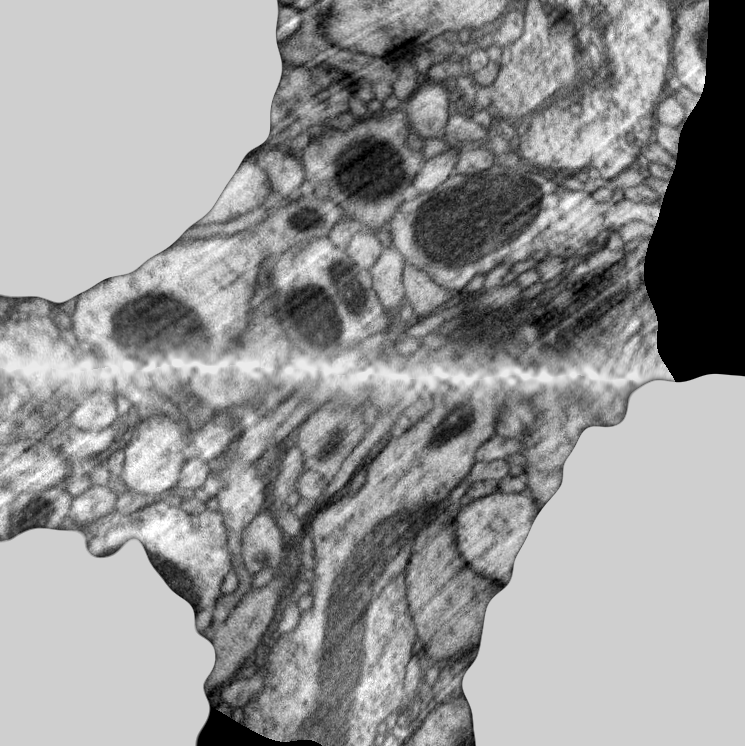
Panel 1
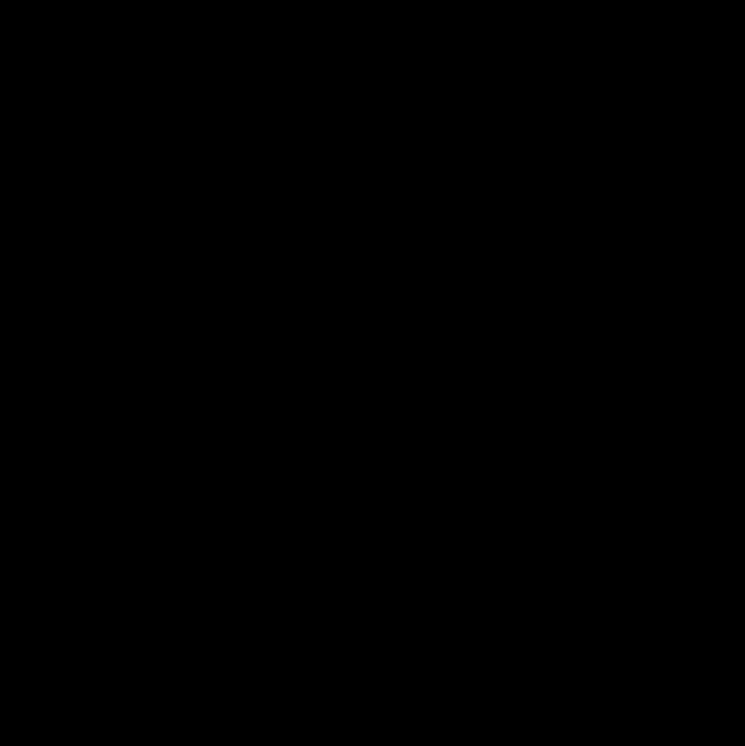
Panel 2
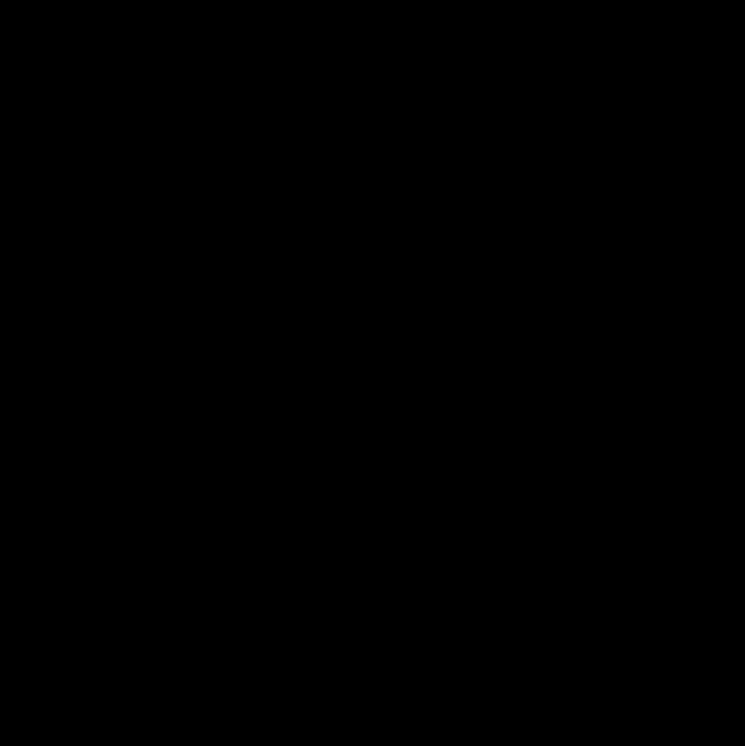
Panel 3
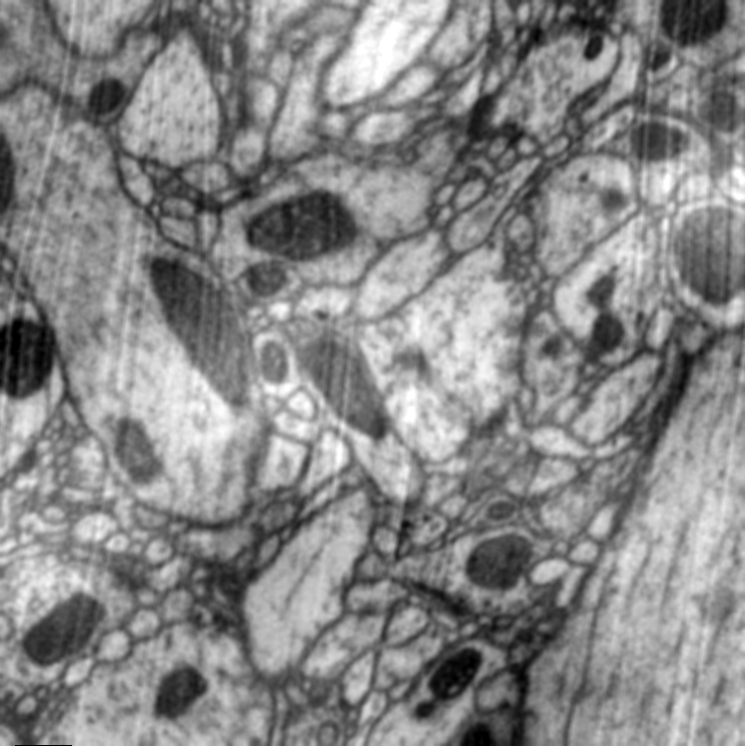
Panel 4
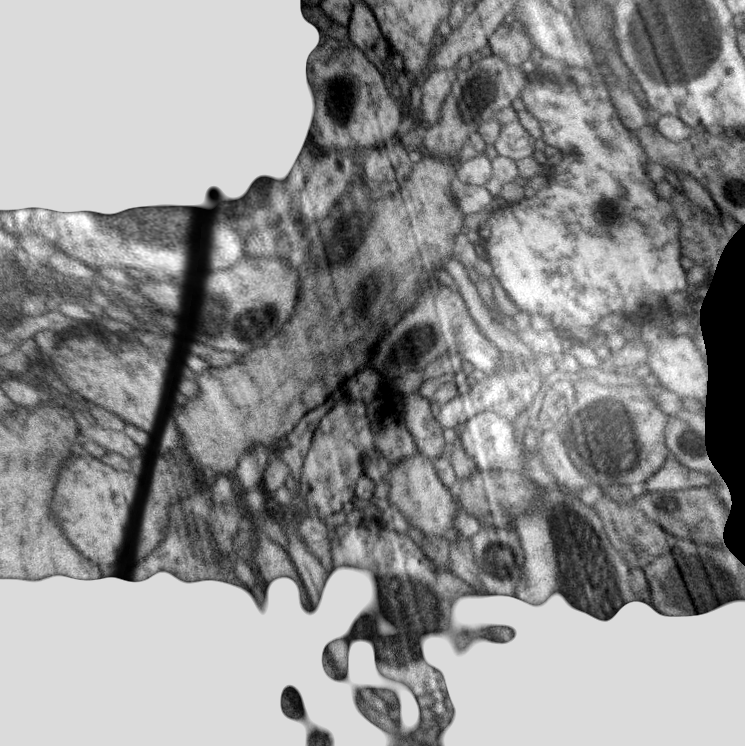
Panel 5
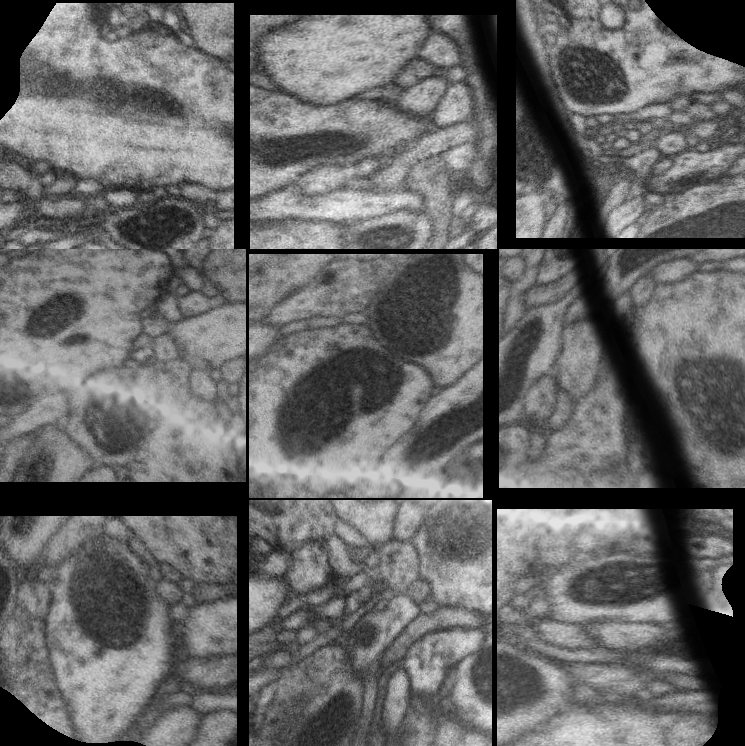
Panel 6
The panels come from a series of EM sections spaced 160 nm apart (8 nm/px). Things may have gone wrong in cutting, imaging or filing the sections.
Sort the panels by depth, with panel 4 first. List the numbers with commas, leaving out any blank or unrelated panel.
4, 6, 1, 5

